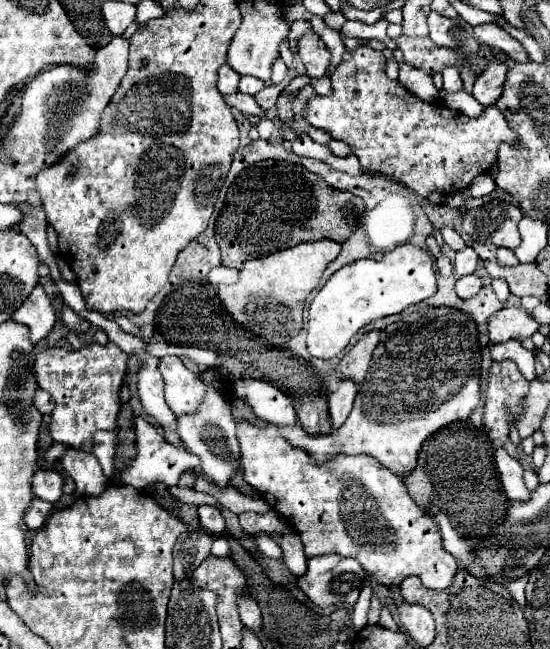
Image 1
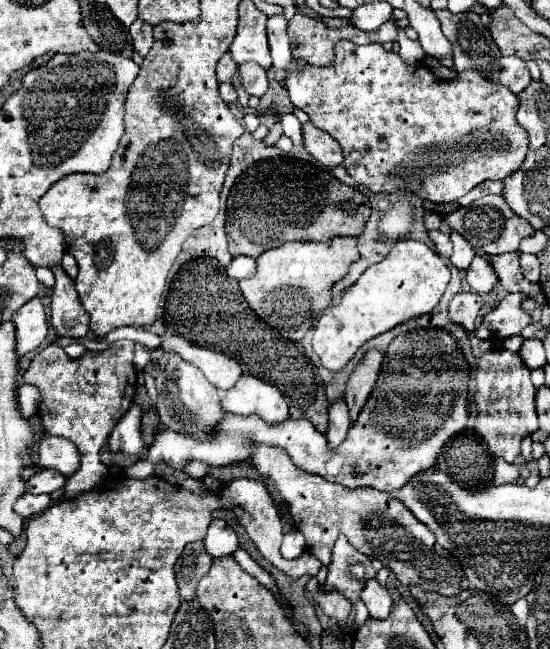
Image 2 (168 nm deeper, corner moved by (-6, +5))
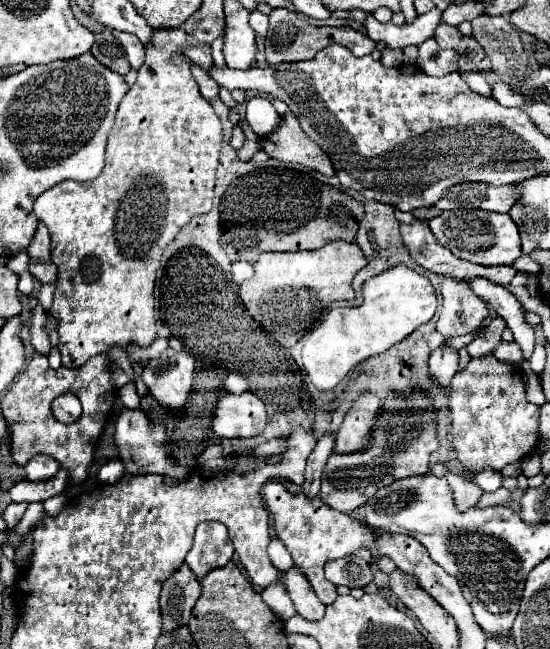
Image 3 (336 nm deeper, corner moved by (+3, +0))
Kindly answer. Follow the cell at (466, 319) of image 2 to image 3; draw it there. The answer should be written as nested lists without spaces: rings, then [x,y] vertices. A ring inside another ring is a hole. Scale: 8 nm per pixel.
[[[441,343],[441,347],[431,351],[429,367],[431,367],[431,373],[437,379],[437,385],[447,387],[451,383],[451,377],[459,369],[459,353],[457,353],[457,349],[449,349],[445,343]]]

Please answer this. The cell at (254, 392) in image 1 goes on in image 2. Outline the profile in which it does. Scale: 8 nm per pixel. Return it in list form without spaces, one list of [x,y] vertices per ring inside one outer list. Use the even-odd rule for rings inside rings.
[[[244,374],[232,390],[222,398],[224,412],[252,416],[258,414],[268,424],[278,424],[288,418],[288,404],[280,390],[254,376]]]

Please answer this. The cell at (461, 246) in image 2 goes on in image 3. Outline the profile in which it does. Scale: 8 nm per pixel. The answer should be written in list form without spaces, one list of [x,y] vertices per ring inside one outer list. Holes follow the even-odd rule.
[[[443,275],[441,297],[443,309],[437,319],[437,331],[445,339],[465,335],[483,327],[483,319],[489,315],[487,303],[481,301],[463,279]]]

